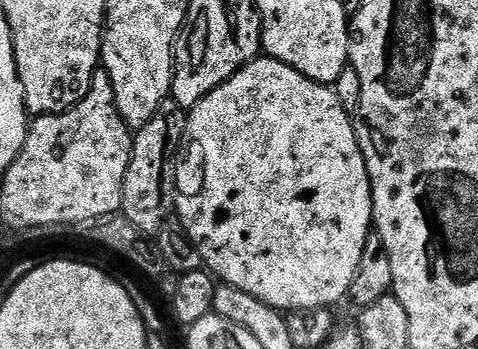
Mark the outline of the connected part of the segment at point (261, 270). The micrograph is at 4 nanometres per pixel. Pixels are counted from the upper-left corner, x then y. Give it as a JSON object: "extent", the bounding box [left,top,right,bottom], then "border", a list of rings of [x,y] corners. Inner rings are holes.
{"extent":[175,55,374,311],"border":[[[261,55],[255,61],[250,61],[247,65],[243,65],[233,77],[226,79],[218,87],[214,87],[214,91],[210,91],[210,95],[206,95],[190,110],[188,113],[188,124],[186,126],[186,137],[189,142],[192,140],[192,153],[200,160],[200,182],[189,193],[181,192],[177,196],[175,212],[178,214],[180,222],[183,223],[184,230],[188,233],[188,238],[199,245],[200,254],[202,255],[204,265],[208,272],[219,278],[223,284],[238,287],[238,291],[246,291],[246,295],[254,295],[254,299],[262,299],[262,303],[266,303],[270,307],[281,311],[326,309],[335,306],[335,301],[340,301],[343,297],[345,300],[349,296],[352,284],[354,283],[354,275],[358,271],[358,263],[362,263],[362,251],[366,251],[366,239],[368,238],[370,230],[373,228],[374,222],[372,220],[372,184],[366,171],[366,159],[362,155],[360,144],[356,138],[356,127],[353,118],[350,116],[349,110],[342,107],[335,88],[319,85],[317,81],[312,81],[306,75],[294,71],[294,67],[290,67],[281,61],[275,61],[274,58],[267,55]]]}

